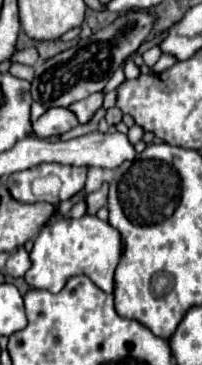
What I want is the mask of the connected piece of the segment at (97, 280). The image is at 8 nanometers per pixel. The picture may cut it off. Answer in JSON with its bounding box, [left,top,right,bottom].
[24,216,122,292]

